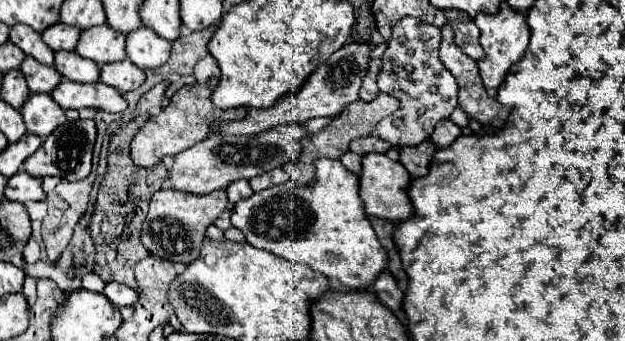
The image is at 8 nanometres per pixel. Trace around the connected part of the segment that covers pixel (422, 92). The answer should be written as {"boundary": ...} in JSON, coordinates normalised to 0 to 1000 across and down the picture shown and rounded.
{"boundary":[[[645,50],[632,91],[626,91],[619,150],[610,167],[613,196],[603,220],[603,255],[606,267],[635,284],[642,308],[629,337],[603,361],[600,390],[629,431],[677,419],[690,402],[696,367],[706,349],[715,349],[731,308],[734,267],[728,255],[728,226],[709,196],[709,185],[702,185],[702,126],[706,85],[690,79],[690,67],[670,67],[658,50]]]}

